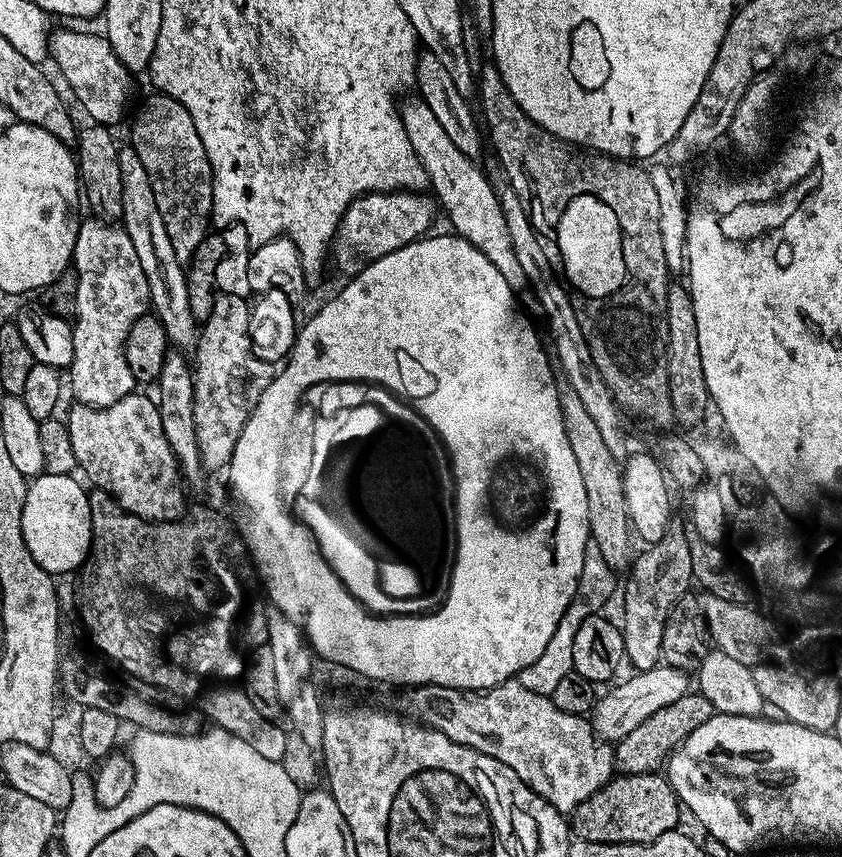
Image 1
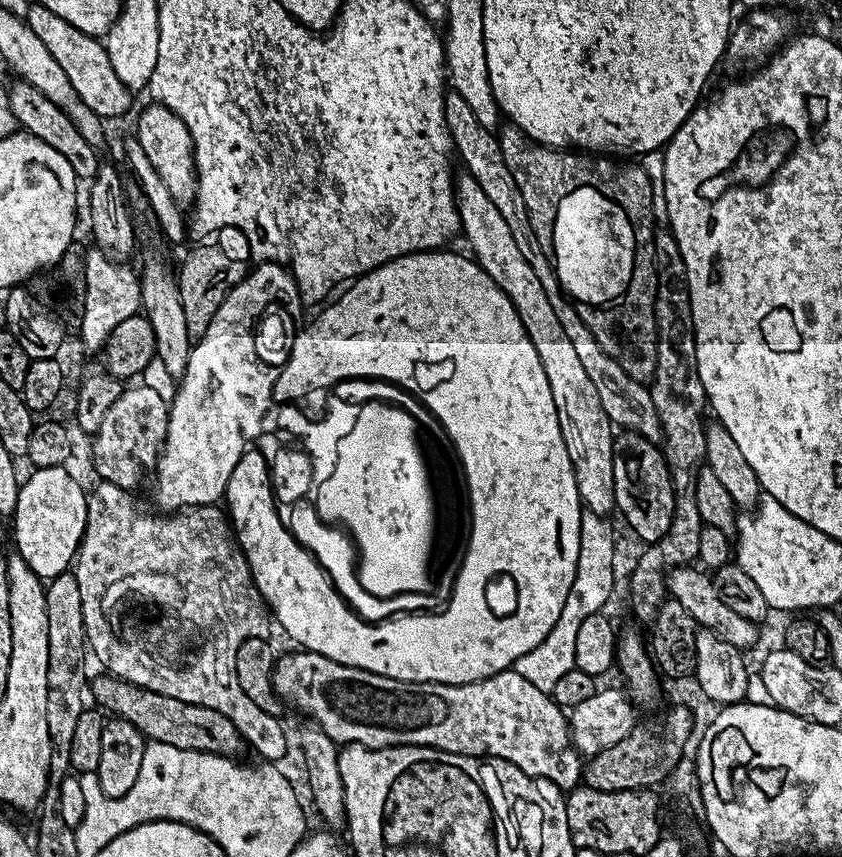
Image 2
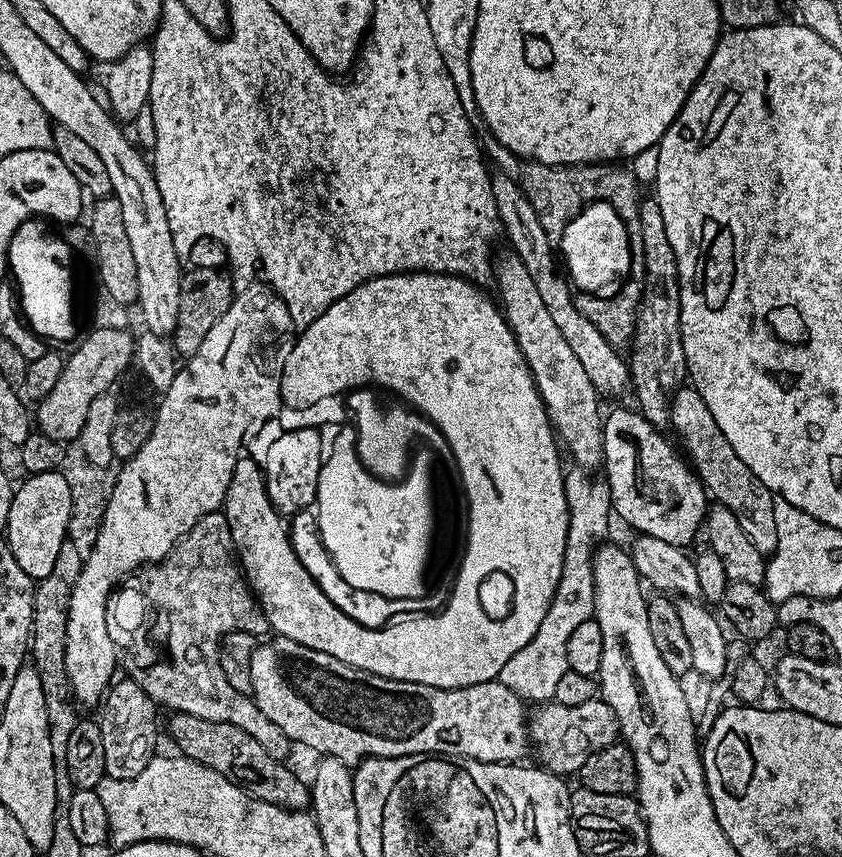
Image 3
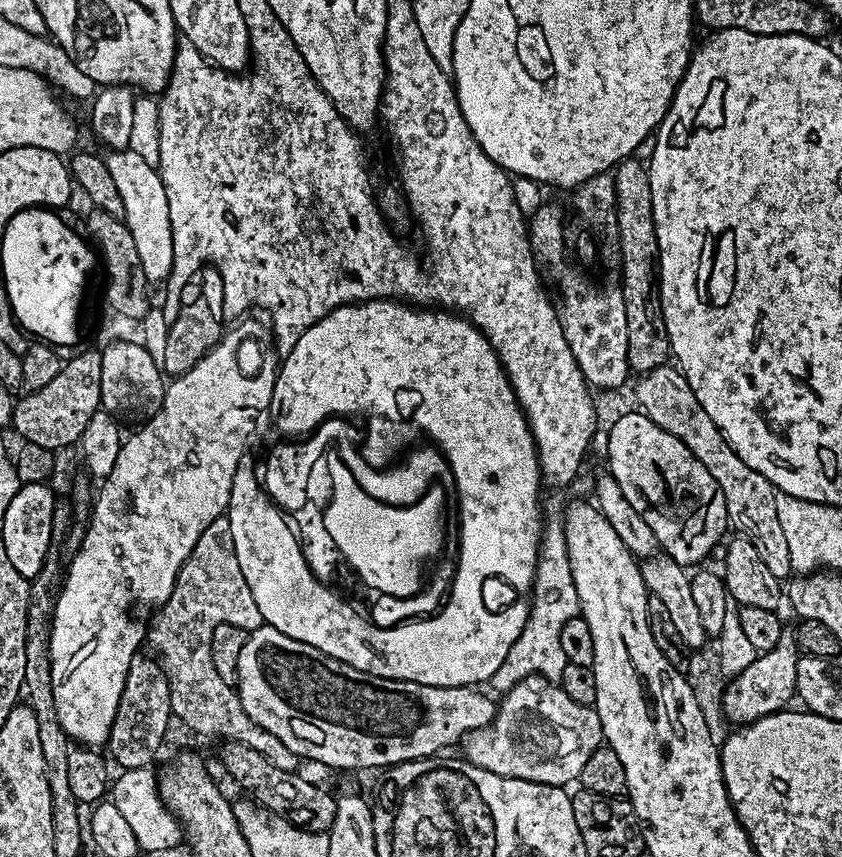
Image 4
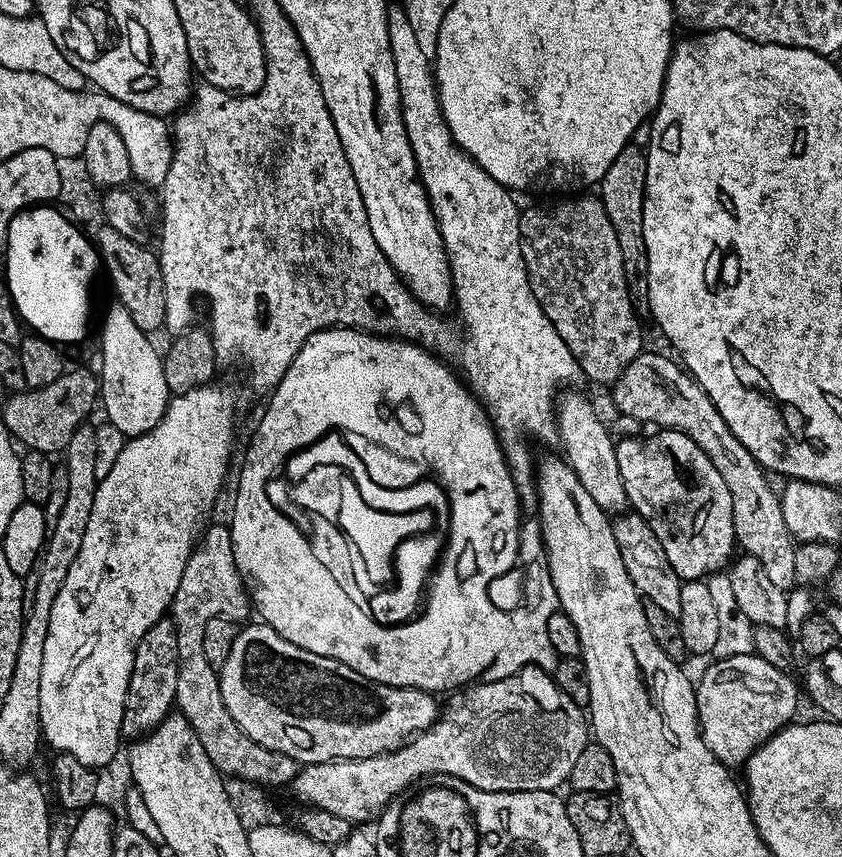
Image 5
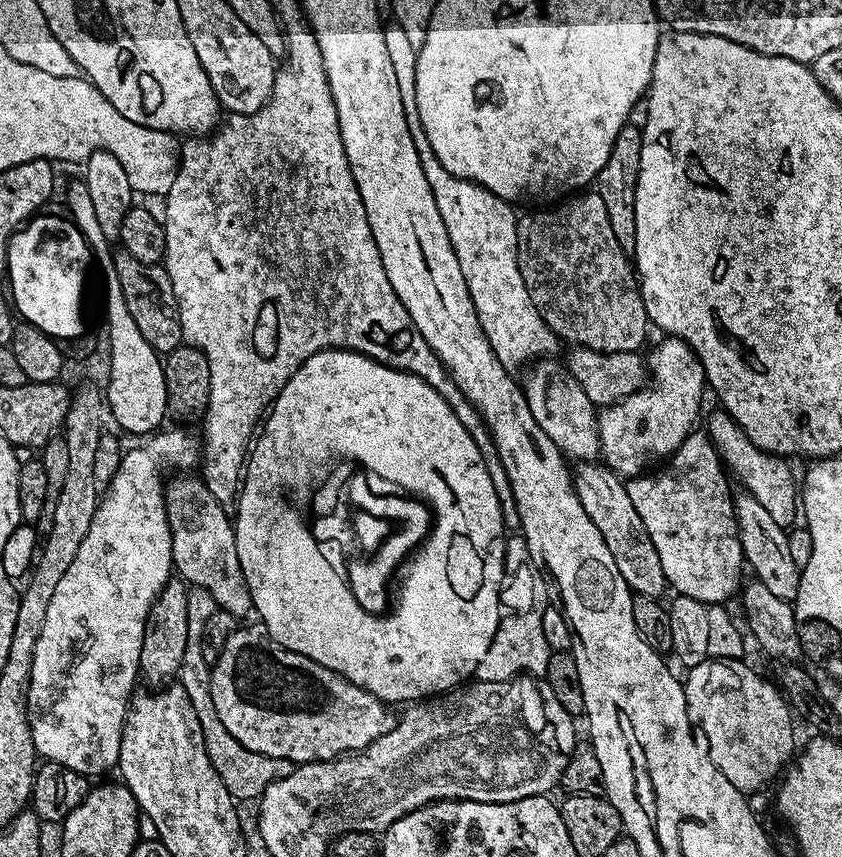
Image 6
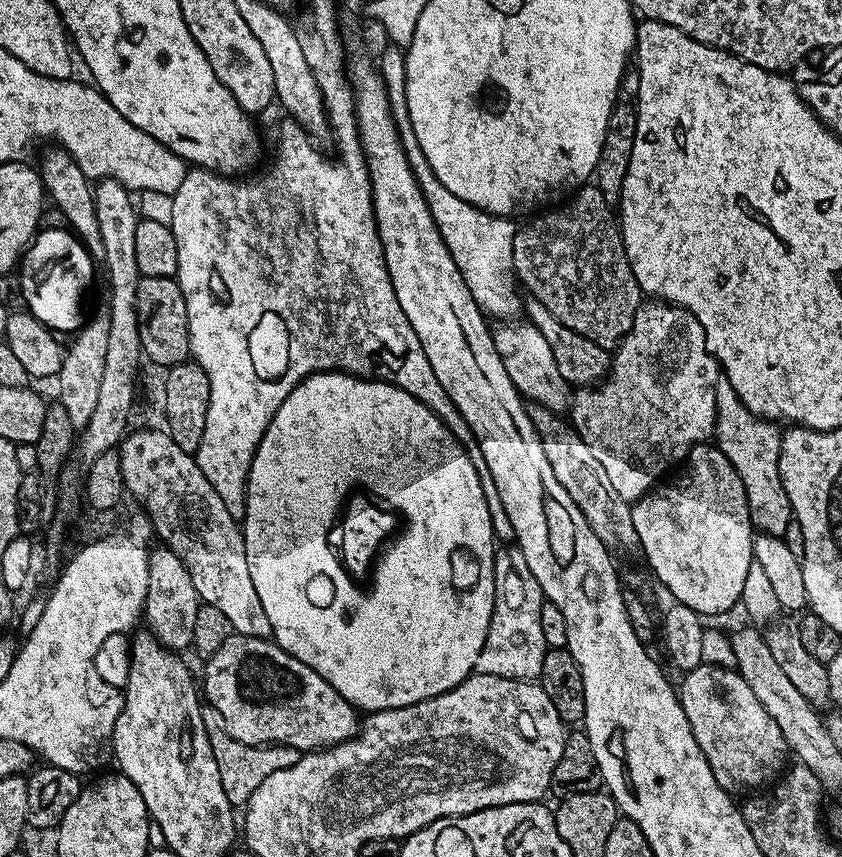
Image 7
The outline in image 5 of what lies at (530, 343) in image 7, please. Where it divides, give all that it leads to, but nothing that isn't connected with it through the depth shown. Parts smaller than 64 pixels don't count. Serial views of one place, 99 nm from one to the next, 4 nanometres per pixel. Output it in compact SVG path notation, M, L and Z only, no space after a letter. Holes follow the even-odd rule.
M570 390L563 393L557 401L556 431L558 441L564 447L563 459L578 474L578 482L590 493L590 498L606 513L620 514L629 507L626 486L622 482L622 470L618 470L616 444L610 433L609 425L596 418L591 399Z

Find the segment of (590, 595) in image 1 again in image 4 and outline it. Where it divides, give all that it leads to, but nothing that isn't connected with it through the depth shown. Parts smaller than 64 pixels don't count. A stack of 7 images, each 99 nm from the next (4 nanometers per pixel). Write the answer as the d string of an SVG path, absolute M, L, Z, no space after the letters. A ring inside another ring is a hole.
M559 511L547 513L542 524L540 542L540 558L536 562L536 578L531 589L528 621L518 634L518 642L510 646L510 654L506 654L506 662L498 666L490 681L491 691L496 694L508 692L520 680L528 676L543 676L546 680L559 682L562 670L568 664L566 654L562 654L560 631L570 618L580 615L578 590L574 590L574 576L570 574L570 558L566 554L566 534L564 533L564 517Z

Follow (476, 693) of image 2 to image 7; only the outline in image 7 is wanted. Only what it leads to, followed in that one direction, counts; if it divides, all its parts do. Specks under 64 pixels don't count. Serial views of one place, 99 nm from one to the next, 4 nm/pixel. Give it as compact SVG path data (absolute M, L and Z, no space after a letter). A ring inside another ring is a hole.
M233 634L226 642L222 642L222 650L218 650L214 655L207 657L205 664L208 665L204 668L204 684L202 680L203 699L217 712L220 723L235 740L241 740L247 744L289 744L303 754L305 752L315 752L321 748L330 748L334 744L340 744L343 740L349 740L351 736L357 735L357 708L350 702L346 702L346 698L342 698L338 694L338 690L334 690L334 686L330 686L330 682L326 682L326 678L322 678L322 674L314 674L314 670L310 670L310 666L306 666L306 662L298 662L298 658L286 654L286 650L279 648L271 639L263 640L253 636Z

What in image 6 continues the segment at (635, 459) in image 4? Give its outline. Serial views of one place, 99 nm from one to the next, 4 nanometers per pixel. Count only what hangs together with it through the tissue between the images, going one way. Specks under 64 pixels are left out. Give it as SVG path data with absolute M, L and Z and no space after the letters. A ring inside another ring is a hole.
M694 430L661 468L661 472L631 477L626 487L658 550L668 588L709 606L724 604L735 592L737 595L742 584L740 571L746 568L726 465L707 431Z

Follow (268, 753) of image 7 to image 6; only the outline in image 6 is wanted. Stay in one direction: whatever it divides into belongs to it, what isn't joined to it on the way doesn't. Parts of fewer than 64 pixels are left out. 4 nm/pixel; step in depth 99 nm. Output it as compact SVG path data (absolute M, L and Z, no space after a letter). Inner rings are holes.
M192 588L188 594L187 612L190 614L190 638L186 642L186 654L182 658L178 683L186 690L190 698L190 706L194 706L194 714L198 714L198 722L202 726L202 738L206 746L206 754L210 754L210 762L214 770L218 770L218 778L222 778L222 786L231 794L233 800L255 801L274 782L286 778L293 770L291 760L270 758L266 754L254 754L254 750L246 750L226 726L222 726L222 718L218 718L218 710L214 710L212 697L212 670L209 657L204 647L204 627L206 618L218 611L214 598L205 588Z

